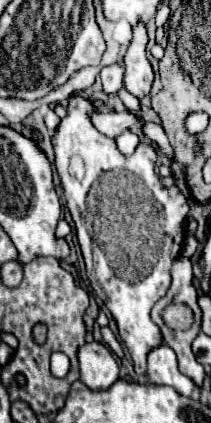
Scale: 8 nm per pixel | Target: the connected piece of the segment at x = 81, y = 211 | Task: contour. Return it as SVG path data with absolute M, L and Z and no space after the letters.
M74 96L70 98L70 104L68 104L68 116L60 122L58 126L58 132L54 136L54 152L56 152L56 170L60 177L61 188L66 188L64 196L66 196L66 206L74 218L74 224L76 224L76 234L78 234L78 242L80 242L80 248L82 248L82 256L84 256L84 262L86 262L86 272L88 272L88 280L90 280L90 286L94 290L94 294L98 298L104 300L104 306L110 310L112 318L116 320L118 324L118 330L120 330L120 338L124 342L124 346L128 348L128 352L132 354L132 360L134 360L134 370L136 374L146 374L146 356L150 350L158 348L164 340L162 340L162 332L160 328L152 322L150 318L150 310L154 306L154 302L158 302L170 288L170 266L172 262L180 256L182 252L182 244L184 244L184 218L188 214L188 202L186 198L182 196L182 192L178 190L178 186L172 186L172 188L164 188L162 182L160 182L160 176L156 174L156 160L158 160L158 154L154 150L154 146L150 144L144 144L140 142L136 152L132 156L124 156L118 148L116 148L116 142L104 134L100 134L96 128L92 128L92 122L88 120L88 114L92 112L92 104L82 98L82 96Z

